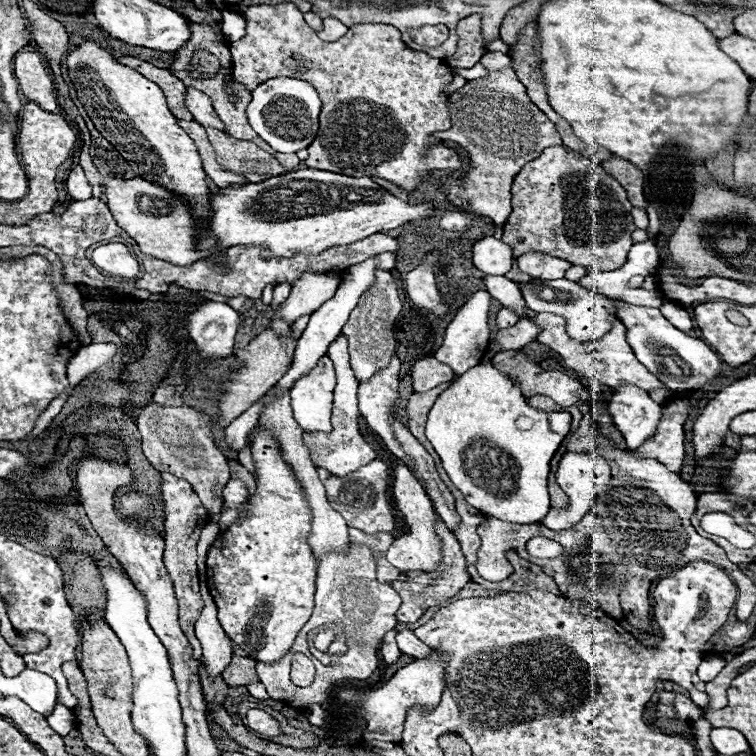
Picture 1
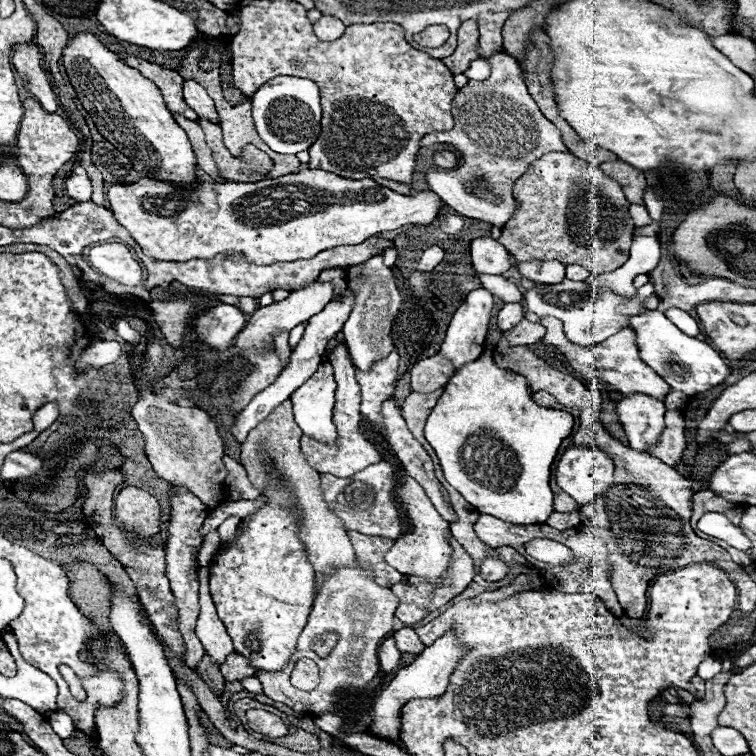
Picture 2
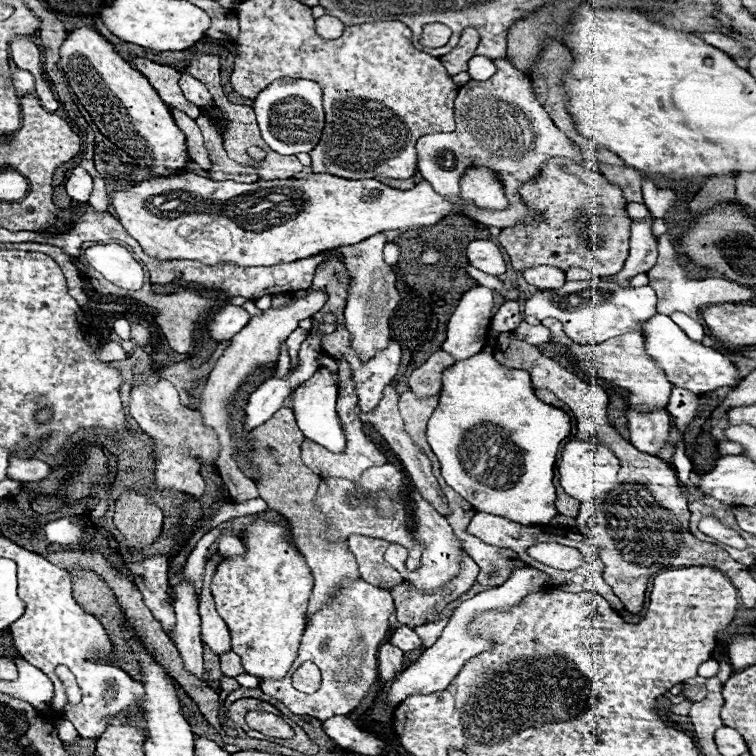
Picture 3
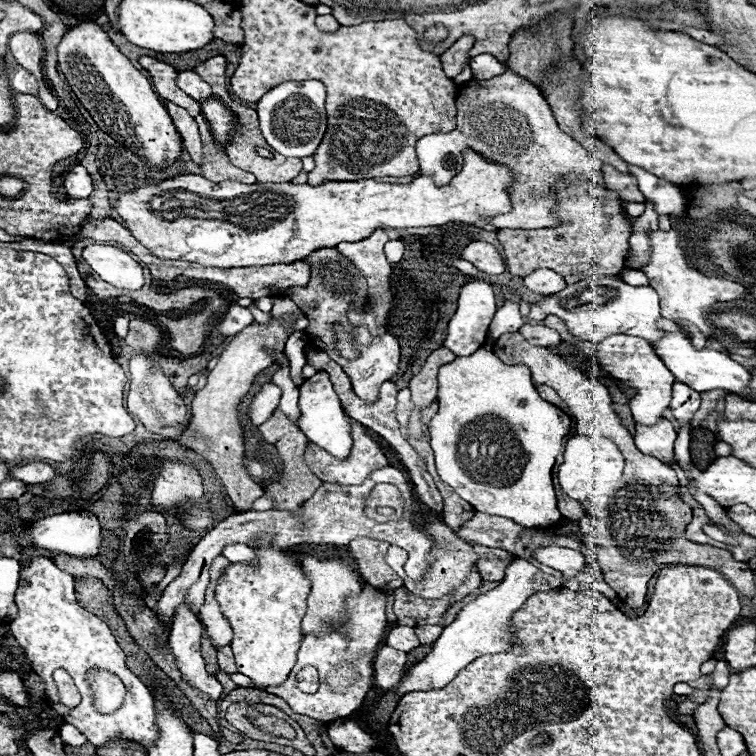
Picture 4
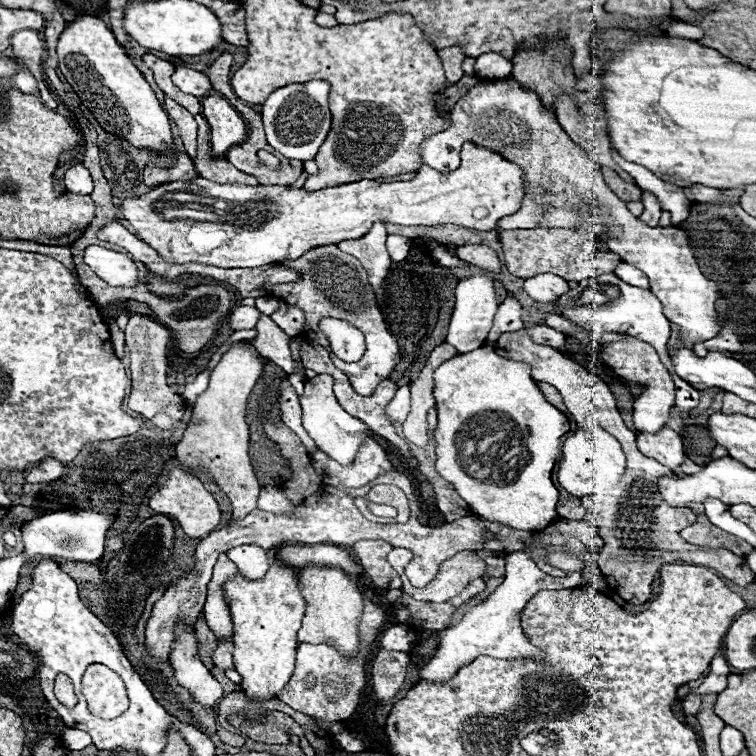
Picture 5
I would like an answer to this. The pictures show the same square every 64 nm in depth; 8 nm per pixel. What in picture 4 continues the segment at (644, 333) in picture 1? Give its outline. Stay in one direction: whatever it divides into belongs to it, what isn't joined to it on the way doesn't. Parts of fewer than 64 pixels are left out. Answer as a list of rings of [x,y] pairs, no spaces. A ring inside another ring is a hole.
[[[662,318],[658,322],[658,328],[664,332],[664,338],[660,338],[652,348],[660,356],[660,360],[666,364],[666,368],[672,372],[676,382],[682,382],[696,392],[710,392],[716,388],[724,388],[734,394],[744,392],[746,384],[750,382],[750,372],[746,372],[744,366],[740,366],[738,362],[728,358],[728,354],[718,352],[718,350],[710,350],[710,348],[696,350],[692,346],[690,338],[672,320]]]

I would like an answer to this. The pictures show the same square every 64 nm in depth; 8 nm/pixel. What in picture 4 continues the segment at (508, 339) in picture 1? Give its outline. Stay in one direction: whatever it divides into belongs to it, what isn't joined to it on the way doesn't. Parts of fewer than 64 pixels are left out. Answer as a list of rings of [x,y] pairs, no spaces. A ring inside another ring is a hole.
[[[524,324],[518,332],[520,332],[530,344],[534,344],[534,346],[552,346],[552,344],[558,344],[558,342],[560,342],[558,332],[554,332],[552,328],[542,326],[542,324],[538,324],[538,326]]]

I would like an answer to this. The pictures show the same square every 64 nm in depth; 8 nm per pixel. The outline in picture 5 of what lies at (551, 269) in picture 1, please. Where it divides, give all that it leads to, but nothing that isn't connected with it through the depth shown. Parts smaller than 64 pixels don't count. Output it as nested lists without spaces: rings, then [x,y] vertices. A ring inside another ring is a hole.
[[[544,272],[544,274],[536,274],[532,278],[526,278],[524,290],[534,300],[544,302],[544,304],[552,304],[558,296],[562,296],[562,292],[568,292],[568,282],[556,274]]]

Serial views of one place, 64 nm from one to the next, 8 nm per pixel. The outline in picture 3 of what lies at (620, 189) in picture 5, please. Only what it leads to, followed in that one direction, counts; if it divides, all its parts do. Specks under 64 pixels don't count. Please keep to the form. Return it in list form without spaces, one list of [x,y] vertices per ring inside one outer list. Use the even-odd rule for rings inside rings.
[[[600,164],[600,172],[606,176],[606,180],[610,180],[622,188],[624,198],[628,202],[642,204],[642,174],[636,168]]]

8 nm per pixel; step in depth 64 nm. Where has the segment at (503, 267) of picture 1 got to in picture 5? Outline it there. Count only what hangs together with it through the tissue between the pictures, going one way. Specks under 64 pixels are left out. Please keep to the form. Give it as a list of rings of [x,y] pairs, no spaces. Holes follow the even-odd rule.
[[[466,244],[466,246],[460,246],[456,256],[468,264],[474,264],[486,272],[494,272],[498,274],[500,272],[500,260],[496,256],[496,252],[484,244]]]

